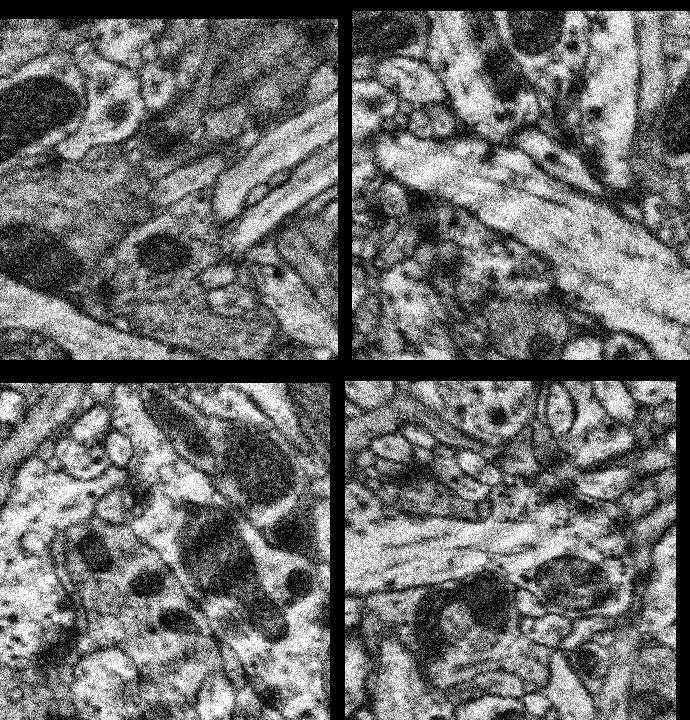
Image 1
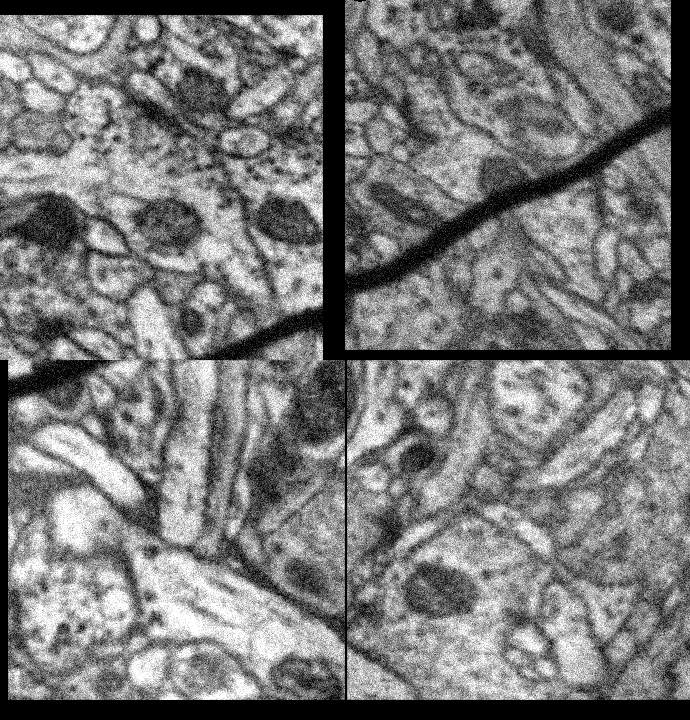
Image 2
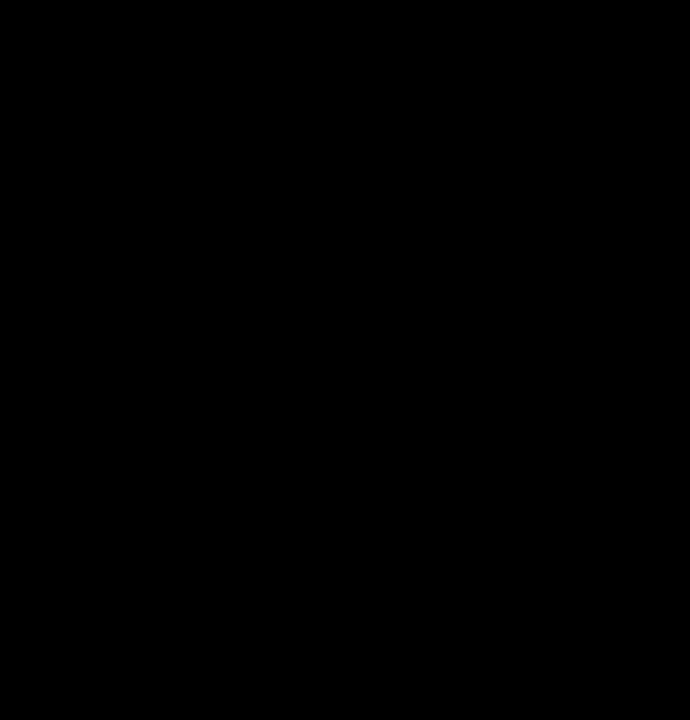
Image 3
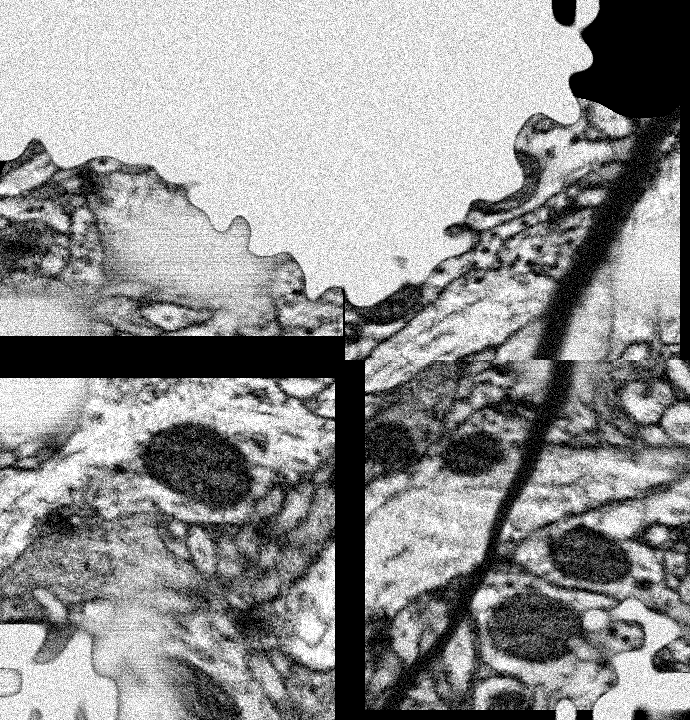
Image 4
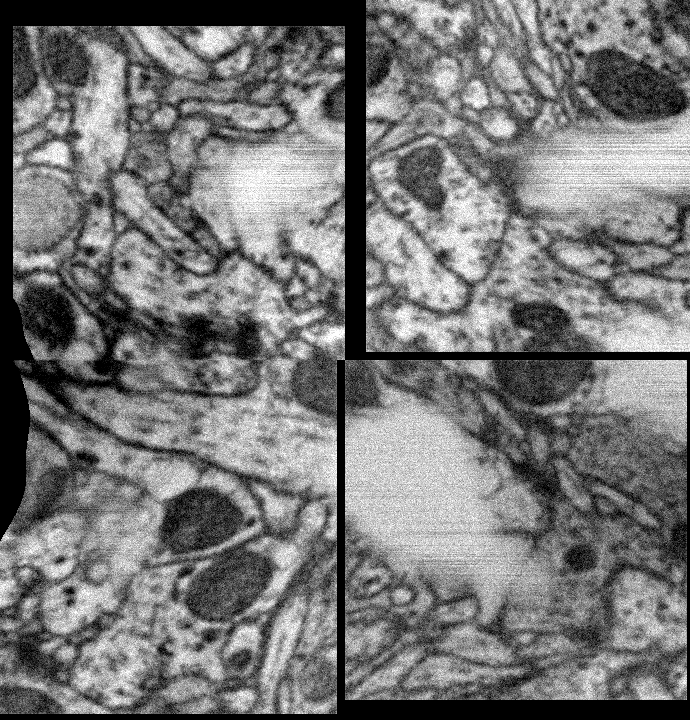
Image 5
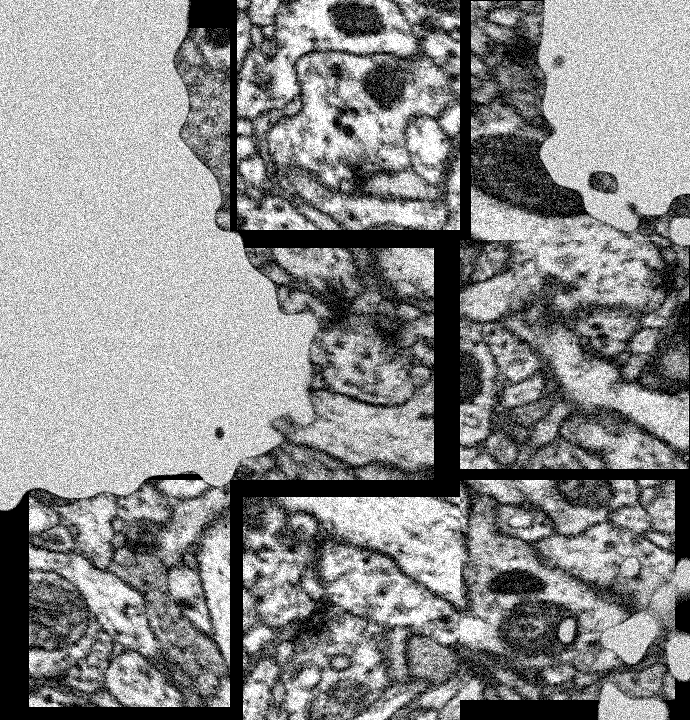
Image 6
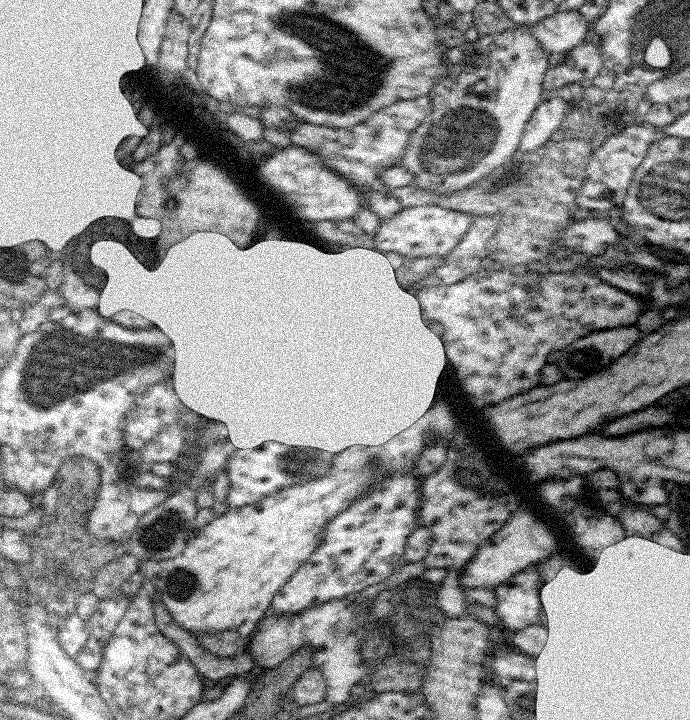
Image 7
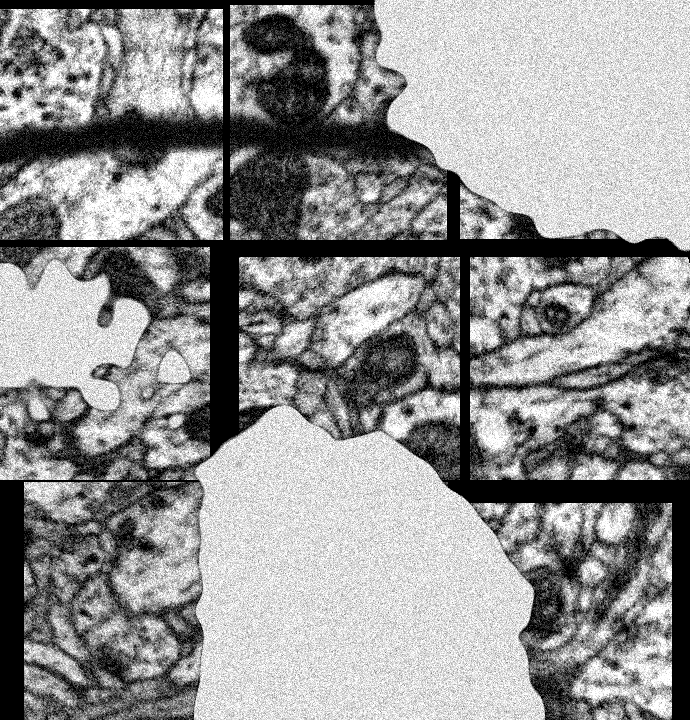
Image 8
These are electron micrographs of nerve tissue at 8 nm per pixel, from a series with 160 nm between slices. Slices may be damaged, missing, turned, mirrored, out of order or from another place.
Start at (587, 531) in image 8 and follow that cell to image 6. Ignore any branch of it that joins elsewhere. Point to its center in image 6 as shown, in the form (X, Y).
(264, 3)

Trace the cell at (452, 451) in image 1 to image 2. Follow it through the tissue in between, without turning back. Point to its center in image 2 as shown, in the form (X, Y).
(36, 98)

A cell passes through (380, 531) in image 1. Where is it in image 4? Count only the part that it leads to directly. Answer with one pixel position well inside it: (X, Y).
(542, 268)

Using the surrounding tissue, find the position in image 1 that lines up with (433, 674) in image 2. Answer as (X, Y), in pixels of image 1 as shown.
(168, 332)

